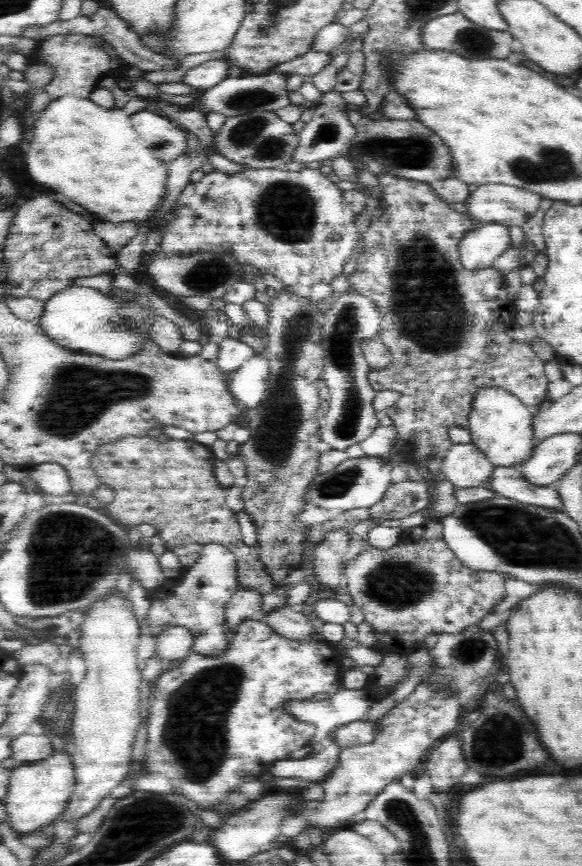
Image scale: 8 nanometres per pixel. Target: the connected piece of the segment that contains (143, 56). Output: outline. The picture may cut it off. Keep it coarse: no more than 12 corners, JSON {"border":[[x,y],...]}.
{"border":[[103,6],[92,16],[24,28],[39,41],[65,34],[98,36],[124,65],[146,73],[181,65],[148,50],[124,19]]}

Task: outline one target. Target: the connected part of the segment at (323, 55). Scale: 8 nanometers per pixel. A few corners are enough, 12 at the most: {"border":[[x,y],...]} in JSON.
{"border":[[311,50],[265,74],[312,77],[333,60],[334,52]]}

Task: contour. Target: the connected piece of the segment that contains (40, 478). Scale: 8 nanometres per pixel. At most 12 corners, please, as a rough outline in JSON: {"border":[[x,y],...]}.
{"border":[[55,462],[36,465],[28,478],[46,496],[73,492],[68,471]]}

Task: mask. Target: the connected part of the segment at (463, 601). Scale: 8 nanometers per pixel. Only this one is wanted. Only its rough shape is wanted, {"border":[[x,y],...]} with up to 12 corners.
{"border":[[442,536],[356,555],[346,590],[406,657],[506,596]]}

